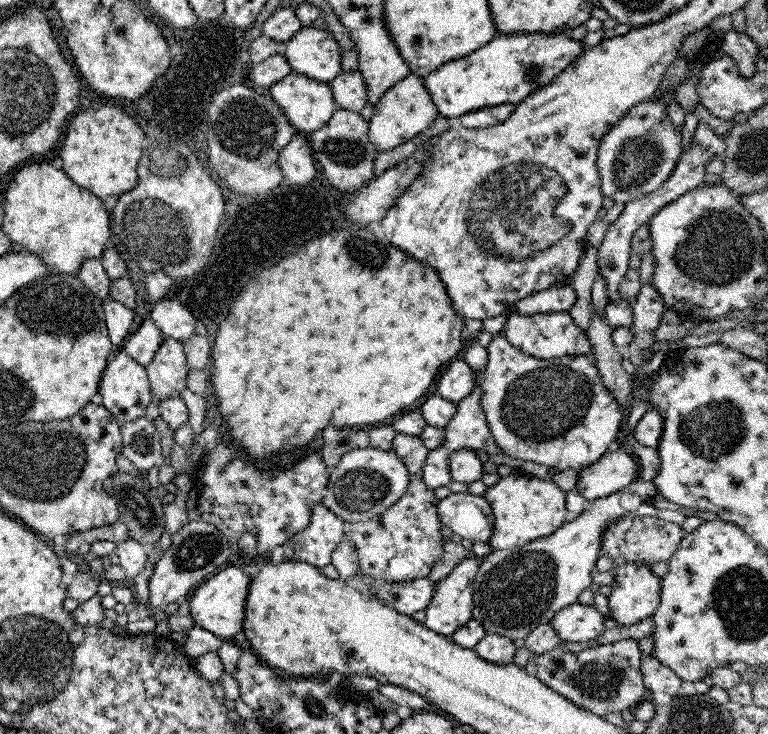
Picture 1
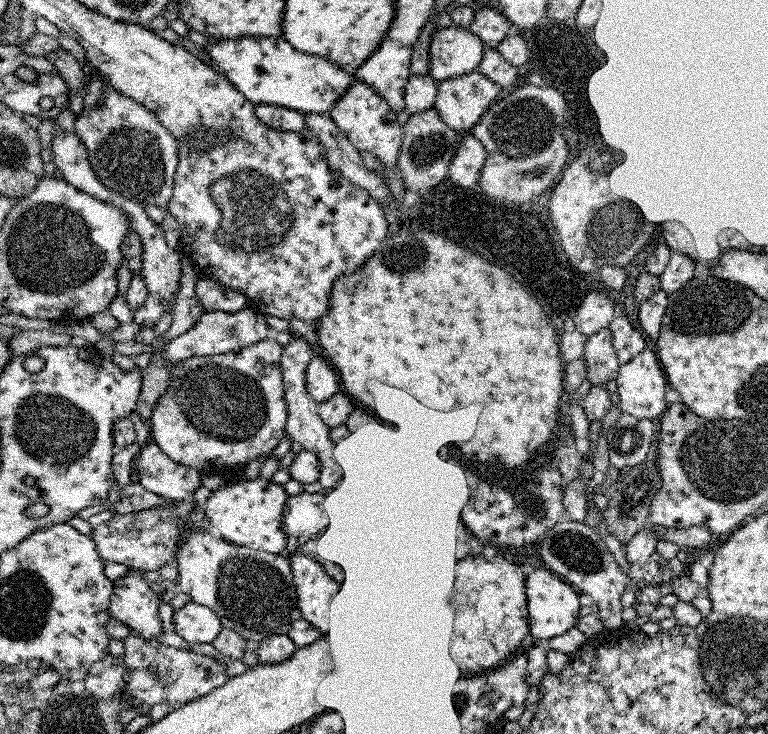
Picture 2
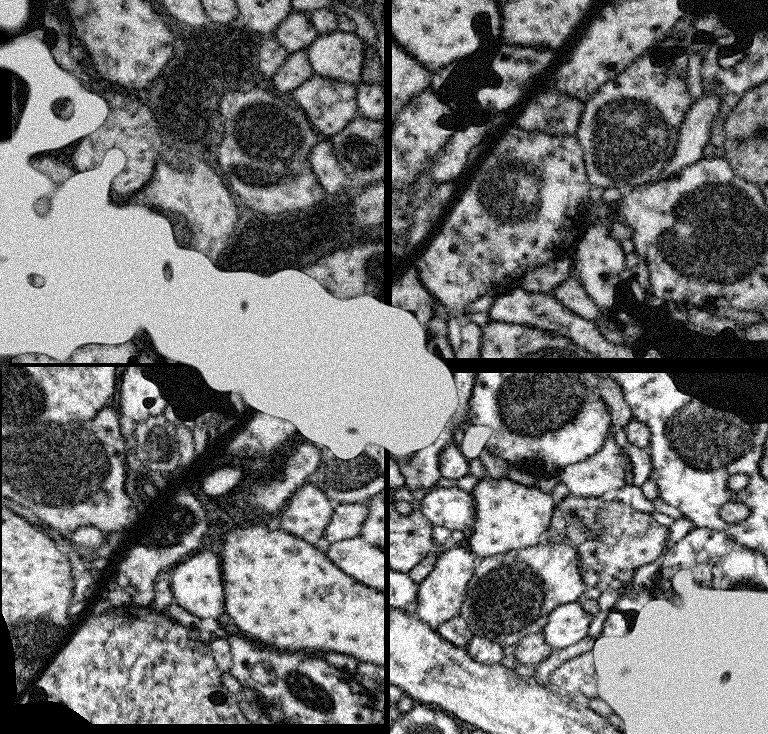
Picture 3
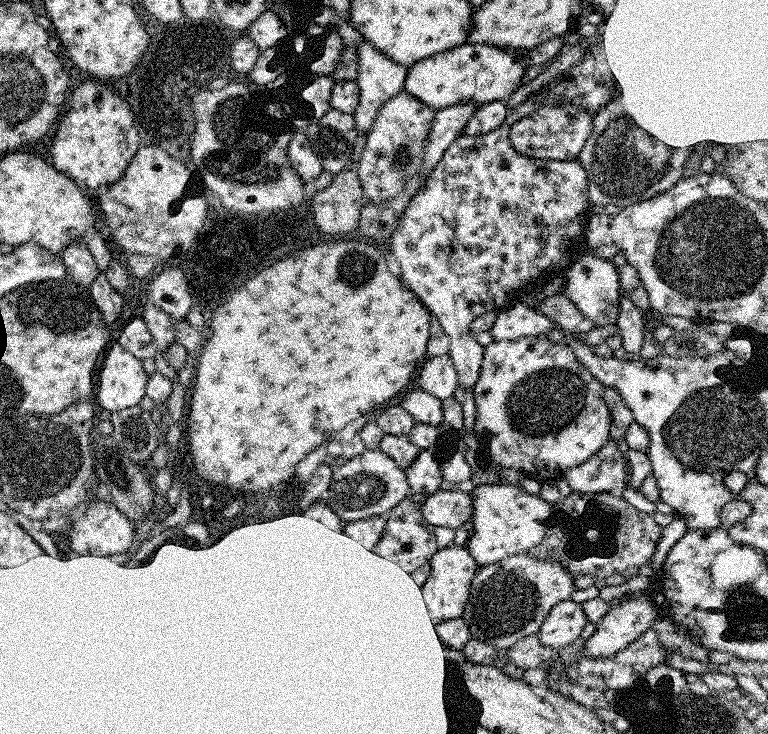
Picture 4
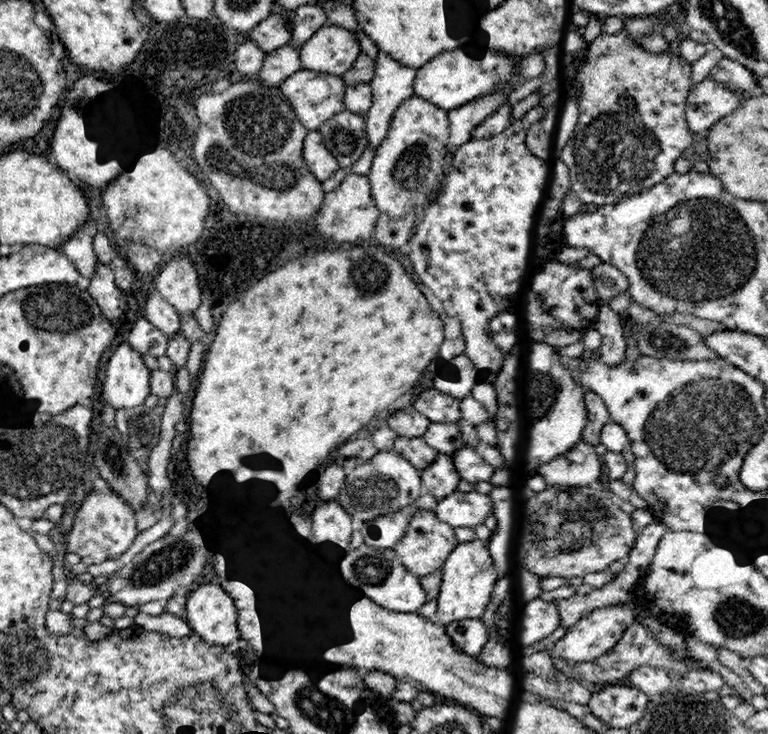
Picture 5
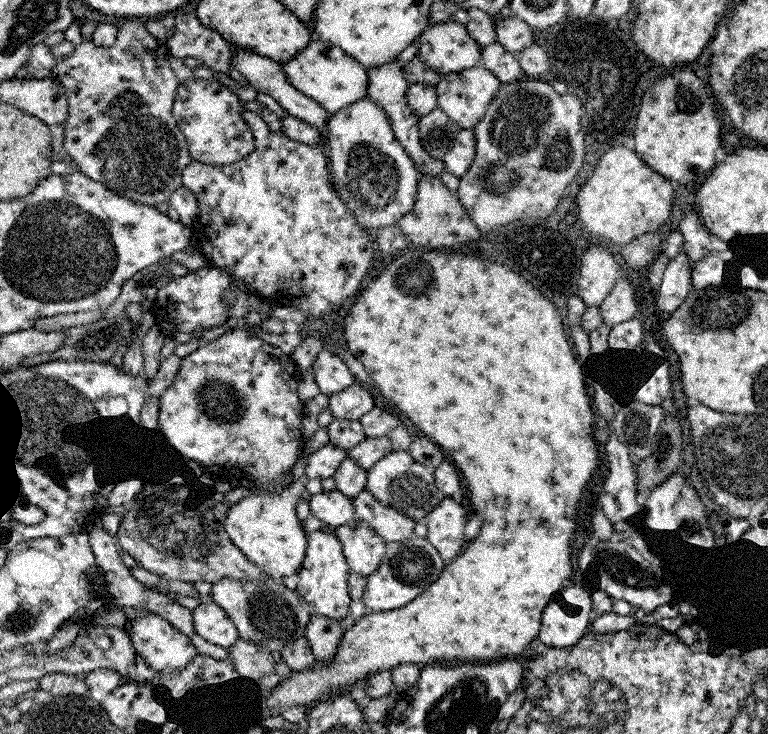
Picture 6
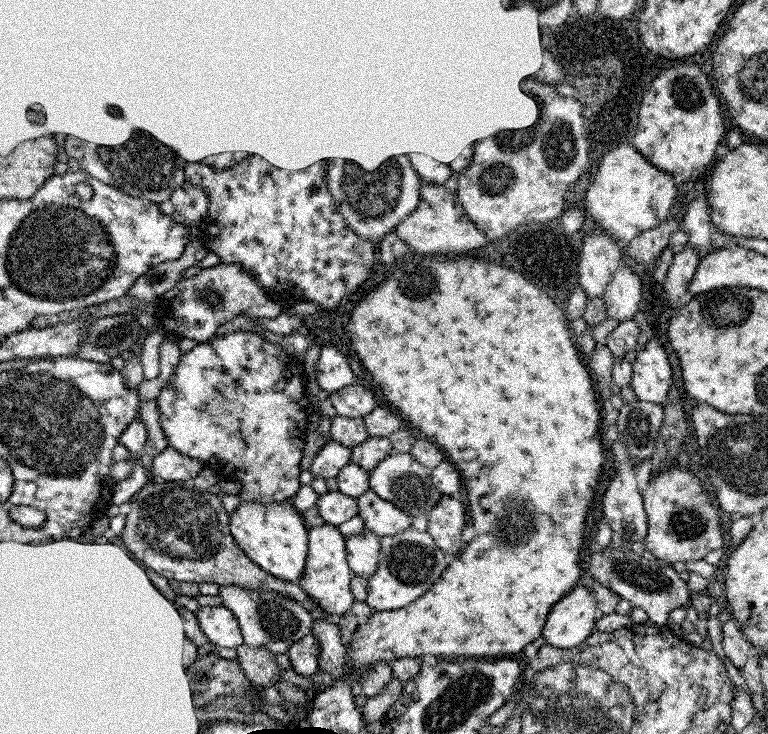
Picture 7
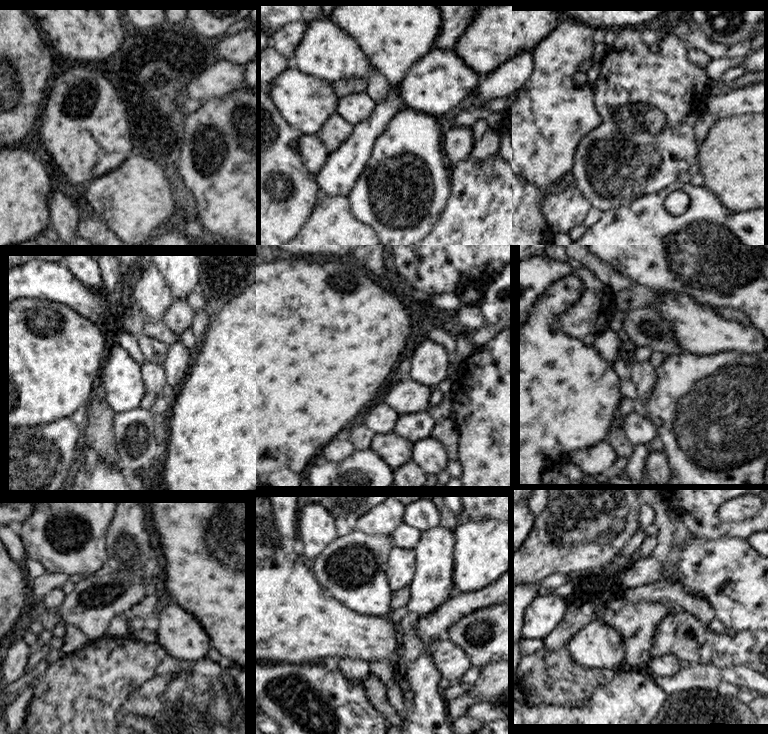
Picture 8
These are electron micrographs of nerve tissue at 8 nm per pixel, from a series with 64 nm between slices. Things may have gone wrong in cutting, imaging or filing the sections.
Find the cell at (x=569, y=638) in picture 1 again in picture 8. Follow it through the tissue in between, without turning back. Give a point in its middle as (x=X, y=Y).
(x=546, y=614)

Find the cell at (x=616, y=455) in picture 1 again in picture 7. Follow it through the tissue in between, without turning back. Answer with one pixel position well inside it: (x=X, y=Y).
(x=172, y=467)

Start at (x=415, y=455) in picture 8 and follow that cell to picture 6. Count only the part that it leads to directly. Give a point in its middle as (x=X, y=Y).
(x=322, y=464)

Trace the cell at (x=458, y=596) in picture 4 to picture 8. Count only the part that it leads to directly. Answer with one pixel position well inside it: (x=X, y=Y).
(x=433, y=585)

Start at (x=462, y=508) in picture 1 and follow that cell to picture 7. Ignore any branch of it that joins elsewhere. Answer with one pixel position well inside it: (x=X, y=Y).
(x=334, y=507)

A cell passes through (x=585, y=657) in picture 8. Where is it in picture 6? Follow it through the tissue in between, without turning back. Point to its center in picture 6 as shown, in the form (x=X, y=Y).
(x=164, y=649)

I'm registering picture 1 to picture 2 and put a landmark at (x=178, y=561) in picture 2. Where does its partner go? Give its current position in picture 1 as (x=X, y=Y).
(x=589, y=561)

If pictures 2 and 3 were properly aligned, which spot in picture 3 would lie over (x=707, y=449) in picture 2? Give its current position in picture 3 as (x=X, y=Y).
(x=82, y=456)

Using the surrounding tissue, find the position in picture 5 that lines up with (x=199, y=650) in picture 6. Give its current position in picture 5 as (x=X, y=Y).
(x=546, y=648)

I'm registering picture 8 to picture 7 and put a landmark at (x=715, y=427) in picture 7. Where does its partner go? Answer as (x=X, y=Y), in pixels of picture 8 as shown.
(x=61, y=438)

